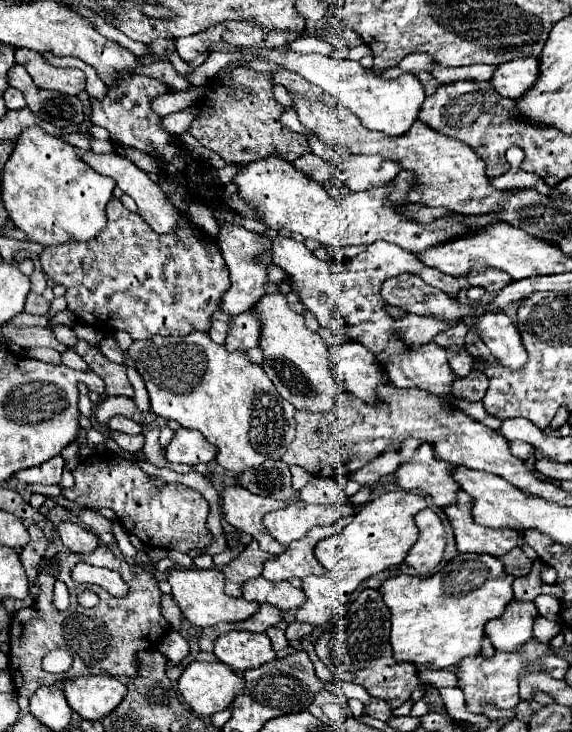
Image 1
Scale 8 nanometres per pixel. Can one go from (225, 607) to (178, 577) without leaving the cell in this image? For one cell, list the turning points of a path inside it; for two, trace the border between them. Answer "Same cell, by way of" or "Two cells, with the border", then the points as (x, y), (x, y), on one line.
Same cell, by way of (198, 605)

